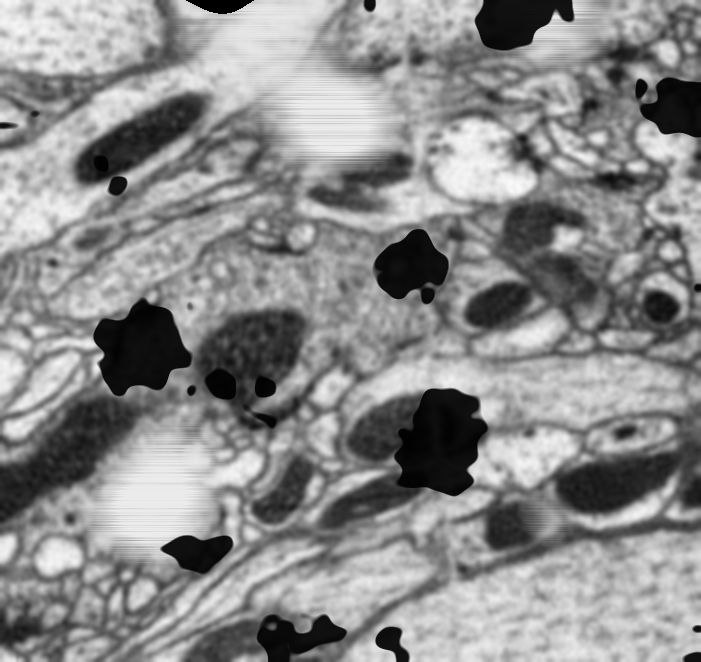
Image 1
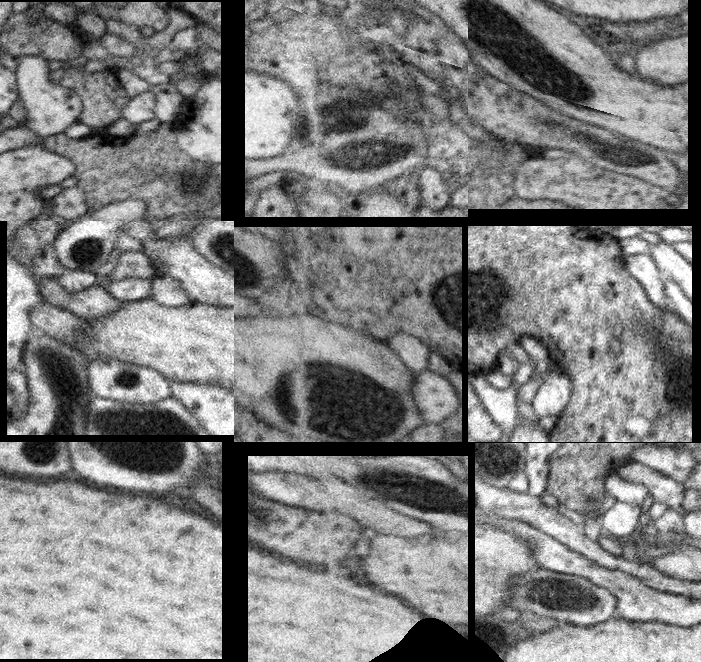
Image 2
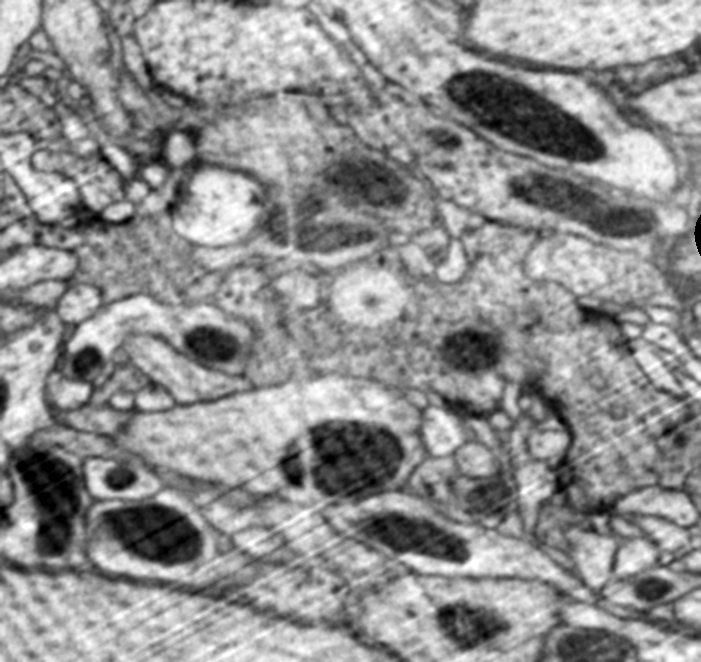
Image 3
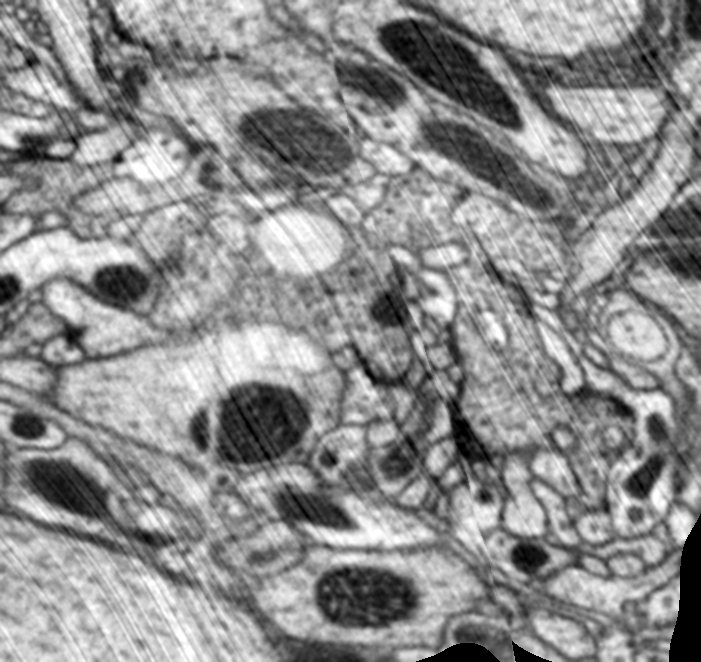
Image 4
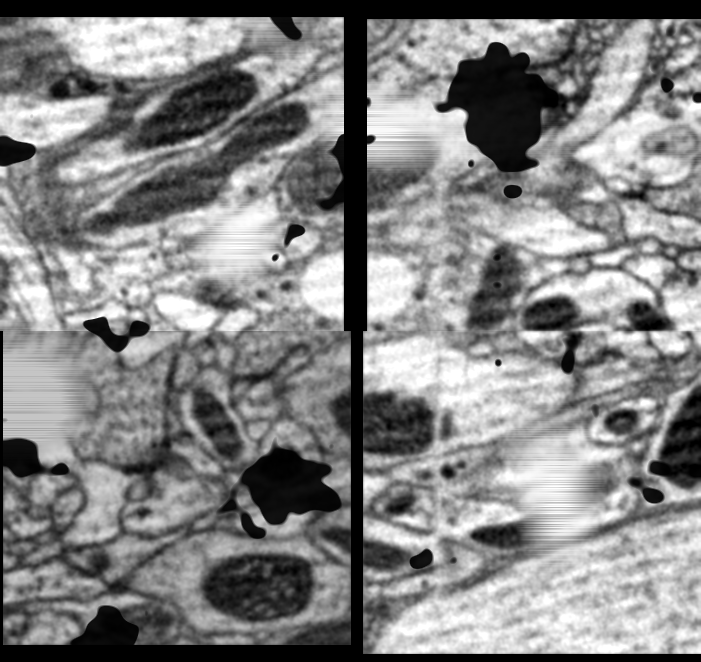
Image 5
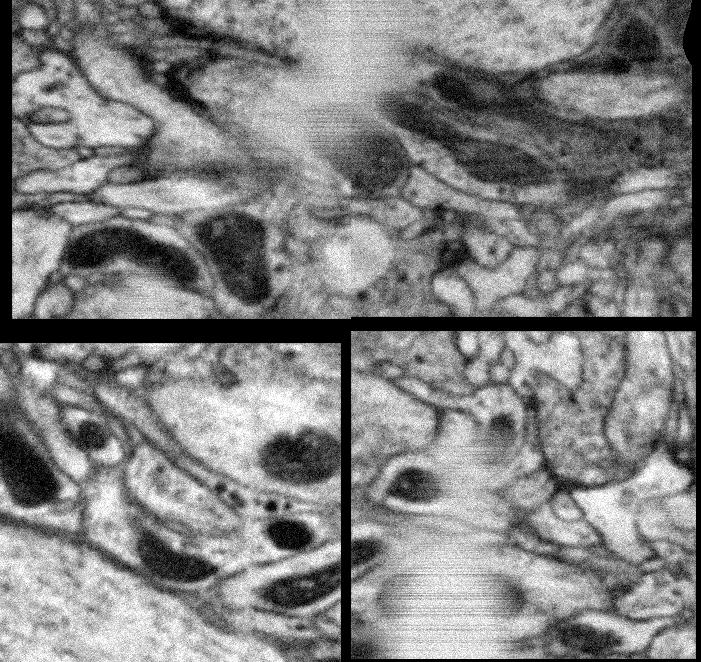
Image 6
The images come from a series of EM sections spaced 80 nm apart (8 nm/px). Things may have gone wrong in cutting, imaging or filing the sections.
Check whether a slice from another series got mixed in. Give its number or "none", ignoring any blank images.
none

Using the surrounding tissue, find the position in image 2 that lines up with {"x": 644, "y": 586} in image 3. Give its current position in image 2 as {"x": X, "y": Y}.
{"x": 634, "y": 538}

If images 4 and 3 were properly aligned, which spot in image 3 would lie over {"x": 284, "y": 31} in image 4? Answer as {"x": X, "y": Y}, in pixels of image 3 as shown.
{"x": 344, "y": 61}

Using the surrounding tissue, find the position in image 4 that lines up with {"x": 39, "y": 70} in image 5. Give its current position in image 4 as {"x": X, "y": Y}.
{"x": 590, "y": 64}

